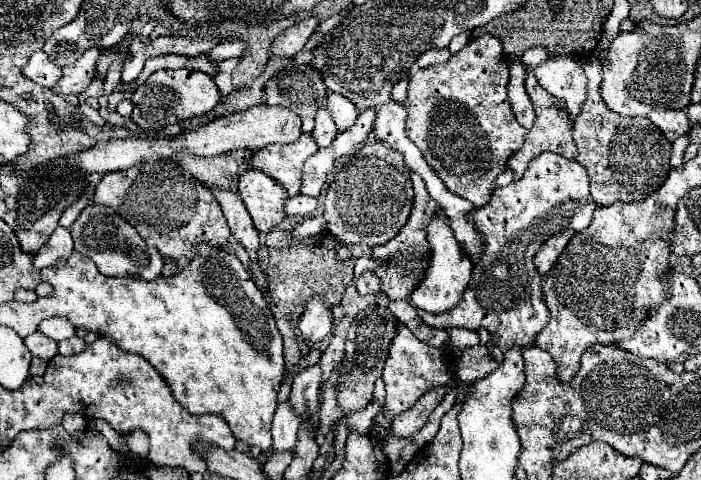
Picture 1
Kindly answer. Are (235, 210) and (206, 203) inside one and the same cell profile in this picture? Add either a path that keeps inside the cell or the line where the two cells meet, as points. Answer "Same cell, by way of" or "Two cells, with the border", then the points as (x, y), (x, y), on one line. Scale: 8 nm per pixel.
Two cells, with the border (209, 188), (223, 210), (226, 222), (231, 230), (231, 235)

